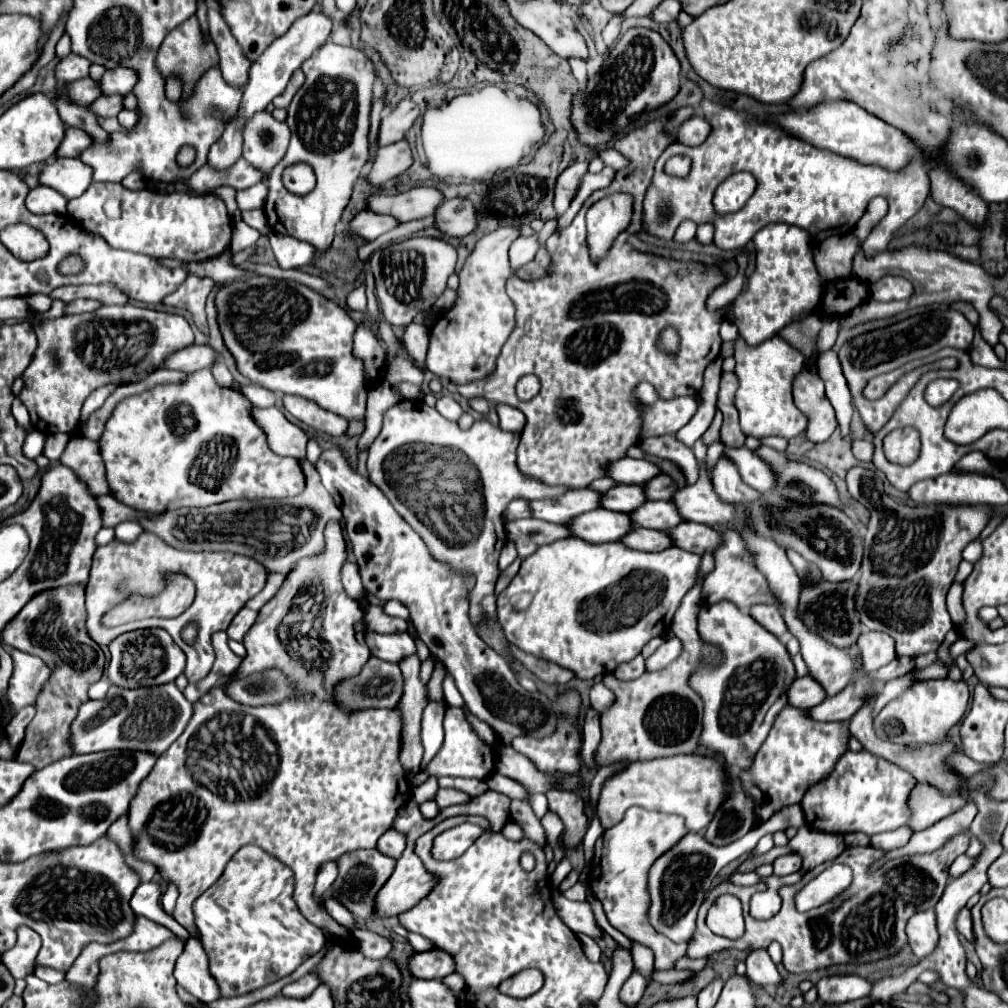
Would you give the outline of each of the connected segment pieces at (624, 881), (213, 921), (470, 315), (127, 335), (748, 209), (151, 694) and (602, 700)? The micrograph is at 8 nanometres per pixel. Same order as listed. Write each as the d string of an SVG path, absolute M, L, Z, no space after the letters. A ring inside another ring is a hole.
M632 807L626 811L624 819L614 825L612 829L604 831L600 839L596 841L596 855L592 859L592 875L590 875L590 889L596 899L604 905L606 917L612 927L622 931L628 939L636 939L644 945L648 945L654 951L654 969L656 971L668 971L674 969L676 961L686 955L688 943L672 943L656 931L652 931L652 925L648 923L646 911L648 911L648 893L646 893L646 879L648 869L652 863L680 839L680 835L686 833L684 819L678 815L660 815L656 811L644 811L640 807Z
M256 845L242 847L232 861L228 863L222 879L212 885L198 901L194 903L196 911L196 927L200 931L200 941L210 959L210 973L216 977L222 995L244 995L254 989L260 989L268 983L274 983L292 971L296 971L306 959L316 955L324 943L326 935L320 927L312 925L296 907L292 897L294 879L292 870L268 855L264 849Z
M498 227L482 237L460 271L460 287L456 305L438 317L430 329L430 345L426 355L426 369L452 383L466 383L480 379L494 371L496 357L502 345L516 327L516 307L506 295L506 279L510 275L508 247L520 237L520 227Z
M110 305L100 307L92 313L58 317L48 323L48 339L38 339L38 349L34 351L32 363L24 371L24 389L20 393L22 403L30 411L32 427L42 433L74 433L80 423L80 409L86 397L104 385L126 385L146 379L154 373L164 361L182 351L184 347L194 345L194 333L190 323L182 315L172 315L164 311L142 309L134 305Z
M702 99L700 111L712 127L708 139L700 147L672 143L656 163L654 179L644 199L644 229L652 235L672 239L676 227L684 219L692 219L698 225L712 221L716 227L714 243L720 249L740 249L752 241L756 231L764 229L768 223L780 221L808 229L814 241L824 241L834 233L848 233L854 229L866 211L868 201L876 195L884 195L888 197L890 211L864 241L864 253L874 255L888 247L892 233L918 213L930 193L930 179L918 163L910 163L900 173L890 173L882 167L862 165L856 159L840 157L826 149L814 149L810 143L796 139L780 127L770 129L768 121L764 123L764 119L750 111L738 111L710 99ZM674 155L686 155L692 159L686 177L674 177L664 171L664 163ZM738 171L754 175L758 183L754 195L738 213L726 217L714 215L714 189Z
M176 683L158 687L124 689L110 685L104 701L88 701L80 707L76 723L72 723L74 753L96 753L110 749L134 749L162 755L182 733L194 715L194 707Z
M596 683L590 691L590 703L592 709L596 709L598 713L604 711L604 707L608 707L608 703L612 703L612 693L604 683Z

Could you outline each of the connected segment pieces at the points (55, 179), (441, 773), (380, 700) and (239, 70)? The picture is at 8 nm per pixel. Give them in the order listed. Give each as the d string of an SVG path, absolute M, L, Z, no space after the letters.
M56 157L48 161L40 171L40 185L52 187L62 193L66 199L80 197L90 186L93 179L93 169L82 163L78 157Z
M448 707L446 717L444 717L444 745L436 753L433 759L426 765L424 771L418 771L414 775L413 785L418 787L430 777L476 777L476 779L486 779L488 775L494 773L496 759L494 759L494 749L488 745L470 725L464 709L458 707Z
M370 657L364 671L348 683L340 683L336 699L352 709L394 709L404 693L404 677L398 663Z
M210 5L210 9L208 9L208 25L210 25L210 37L218 49L220 69L222 69L224 79L236 87L248 83L250 63L248 63L248 59L244 59L240 45L228 31L228 25L224 23L220 9L216 5Z

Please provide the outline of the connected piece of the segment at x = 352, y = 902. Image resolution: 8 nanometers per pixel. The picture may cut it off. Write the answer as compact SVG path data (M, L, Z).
M368 849L368 851L354 851L352 855L342 855L338 859L338 865L340 865L338 879L330 887L332 897L338 899L356 917L376 919L376 895L394 873L396 861L392 857L382 855L378 849Z

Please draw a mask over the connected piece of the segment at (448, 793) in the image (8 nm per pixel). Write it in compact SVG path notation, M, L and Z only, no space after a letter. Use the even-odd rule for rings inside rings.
M438 789L434 801L440 809L446 809L450 805L462 805L462 803L468 803L472 797L468 793L462 793L462 791L456 791L456 789Z

